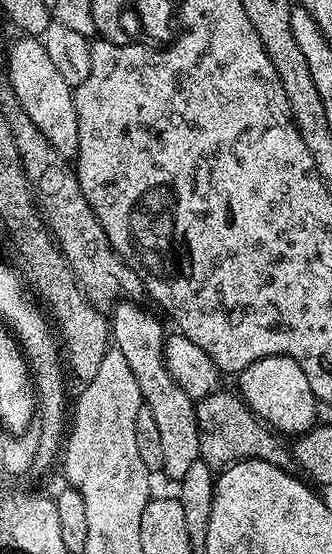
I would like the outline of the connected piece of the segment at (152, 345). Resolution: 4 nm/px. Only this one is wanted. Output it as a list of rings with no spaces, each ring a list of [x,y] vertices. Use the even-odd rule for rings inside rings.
[[[123,300],[113,307],[109,315],[110,336],[113,345],[128,360],[136,384],[140,384],[140,396],[143,403],[152,408],[152,417],[160,432],[164,464],[163,475],[181,480],[184,472],[200,460],[200,432],[196,420],[196,402],[189,398],[180,384],[169,374],[165,364],[165,344],[167,331],[162,331],[163,319],[153,309],[145,310],[145,305]],[[158,318],[159,319],[158,319]],[[162,321],[162,322],[161,322]]]

